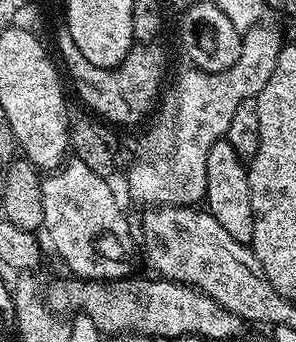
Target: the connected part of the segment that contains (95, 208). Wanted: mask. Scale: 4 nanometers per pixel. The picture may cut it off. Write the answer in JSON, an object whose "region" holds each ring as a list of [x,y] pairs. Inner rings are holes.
{"region":[[[75,157],[69,158],[59,171],[45,174],[40,180],[43,230],[48,231],[48,239],[61,261],[81,281],[120,281],[112,279],[122,278],[132,267],[132,227],[108,183],[111,182],[105,176],[94,173],[90,165]]]}

